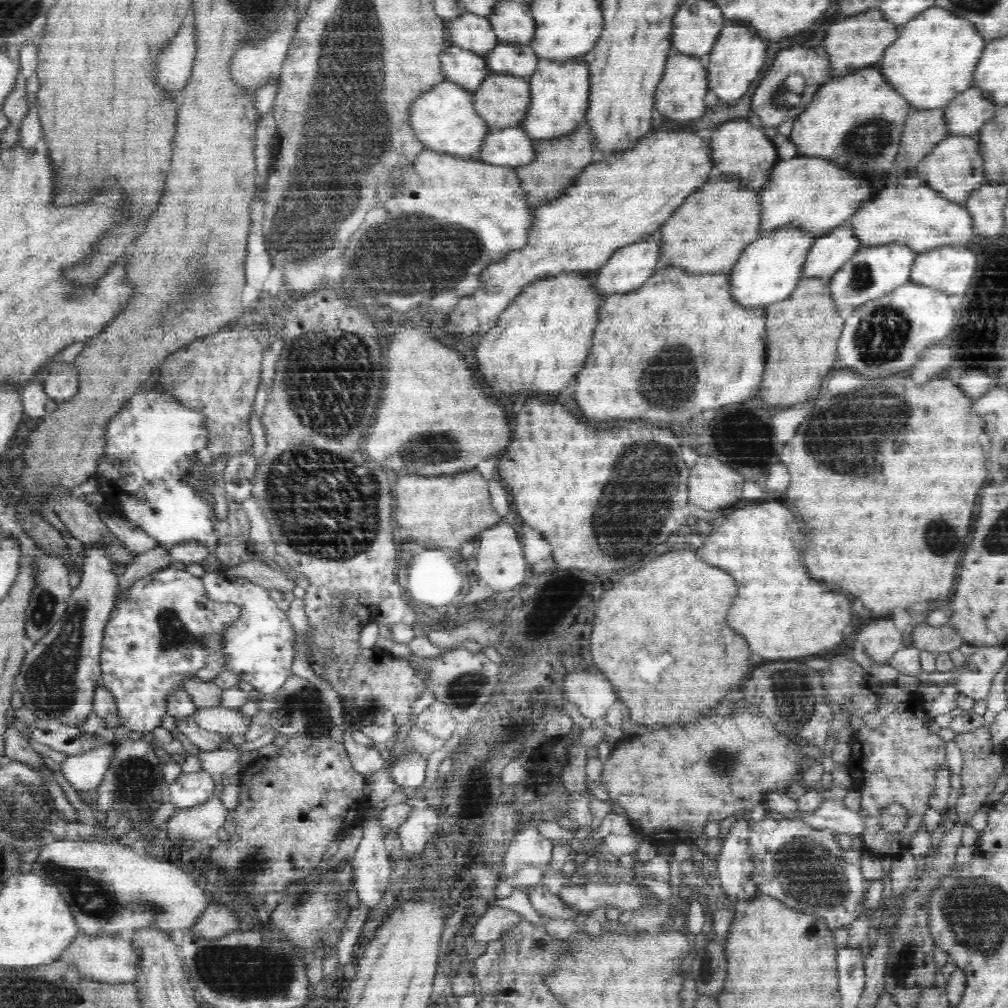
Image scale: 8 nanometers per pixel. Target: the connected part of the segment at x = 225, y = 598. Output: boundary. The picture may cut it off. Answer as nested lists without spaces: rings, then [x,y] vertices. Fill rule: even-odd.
[[[212,571],[204,573],[206,590],[214,594],[214,598],[222,598],[222,603],[236,603],[242,607],[238,626],[230,630],[230,642],[226,642],[226,650],[230,650],[230,673],[238,676],[238,680],[252,684],[252,688],[260,691],[262,695],[277,692],[288,676],[293,676],[292,665],[294,660],[294,647],[296,632],[286,617],[284,605],[271,600],[266,589],[249,582],[247,578]]]

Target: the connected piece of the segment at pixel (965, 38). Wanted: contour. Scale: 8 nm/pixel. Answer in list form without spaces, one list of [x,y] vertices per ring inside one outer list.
[[[934,5],[900,28],[898,38],[886,48],[878,69],[884,80],[892,82],[890,86],[910,102],[912,110],[943,109],[958,93],[974,87],[978,54],[984,48],[974,24]]]

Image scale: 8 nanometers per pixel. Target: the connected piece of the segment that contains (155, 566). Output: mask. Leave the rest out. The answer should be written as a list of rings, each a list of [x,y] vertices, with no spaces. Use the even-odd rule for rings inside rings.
[[[156,547],[153,550],[137,554],[137,557],[129,565],[126,565],[123,575],[120,576],[119,594],[122,590],[130,588],[136,579],[143,575],[152,574],[154,571],[173,564],[177,565],[166,548]]]

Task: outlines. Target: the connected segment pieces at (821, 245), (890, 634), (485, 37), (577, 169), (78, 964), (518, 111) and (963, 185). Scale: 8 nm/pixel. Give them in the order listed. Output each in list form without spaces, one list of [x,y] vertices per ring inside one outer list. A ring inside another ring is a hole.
[[[849,224],[836,227],[811,243],[801,276],[830,280],[861,246]]]
[[[892,619],[874,620],[858,632],[858,640],[874,663],[888,665],[888,658],[903,647],[902,634]]]
[[[463,12],[458,18],[448,19],[445,29],[448,29],[454,46],[474,51],[483,57],[500,43],[487,17],[477,14]]]
[[[584,123],[571,133],[552,140],[534,141],[534,155],[530,163],[515,167],[527,204],[538,208],[544,201],[558,198],[572,186],[575,177],[594,162],[594,145],[591,132]]]
[[[80,933],[64,950],[63,960],[73,964],[82,978],[108,984],[134,982],[140,962],[126,935],[102,935],[86,937]]]
[[[489,73],[478,86],[478,90],[472,92],[475,112],[482,118],[490,129],[502,127],[519,127],[519,122],[527,108],[527,102],[530,100],[530,85],[527,84],[525,77],[516,77],[508,74]]]
[[[949,134],[917,164],[914,174],[946,200],[955,202],[955,204],[964,204],[970,193],[986,182],[978,142],[978,136],[974,134],[972,136],[970,134]]]

